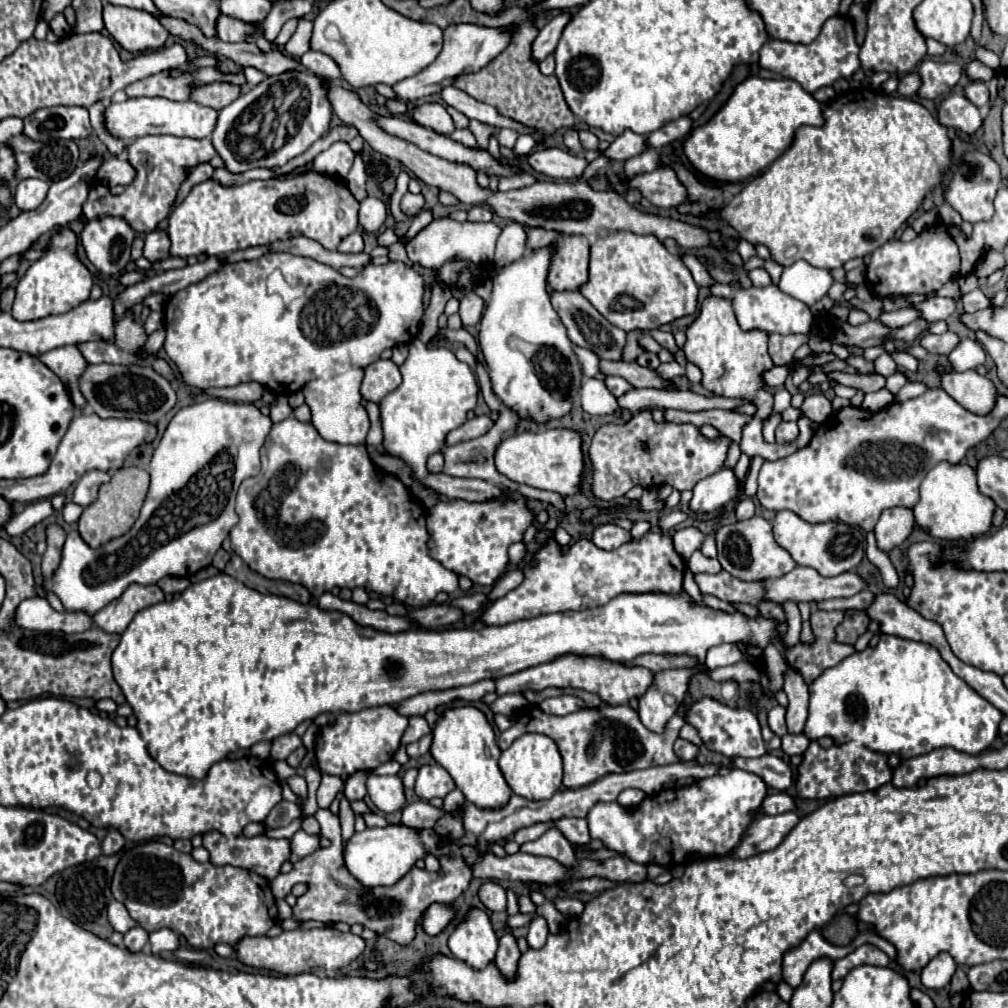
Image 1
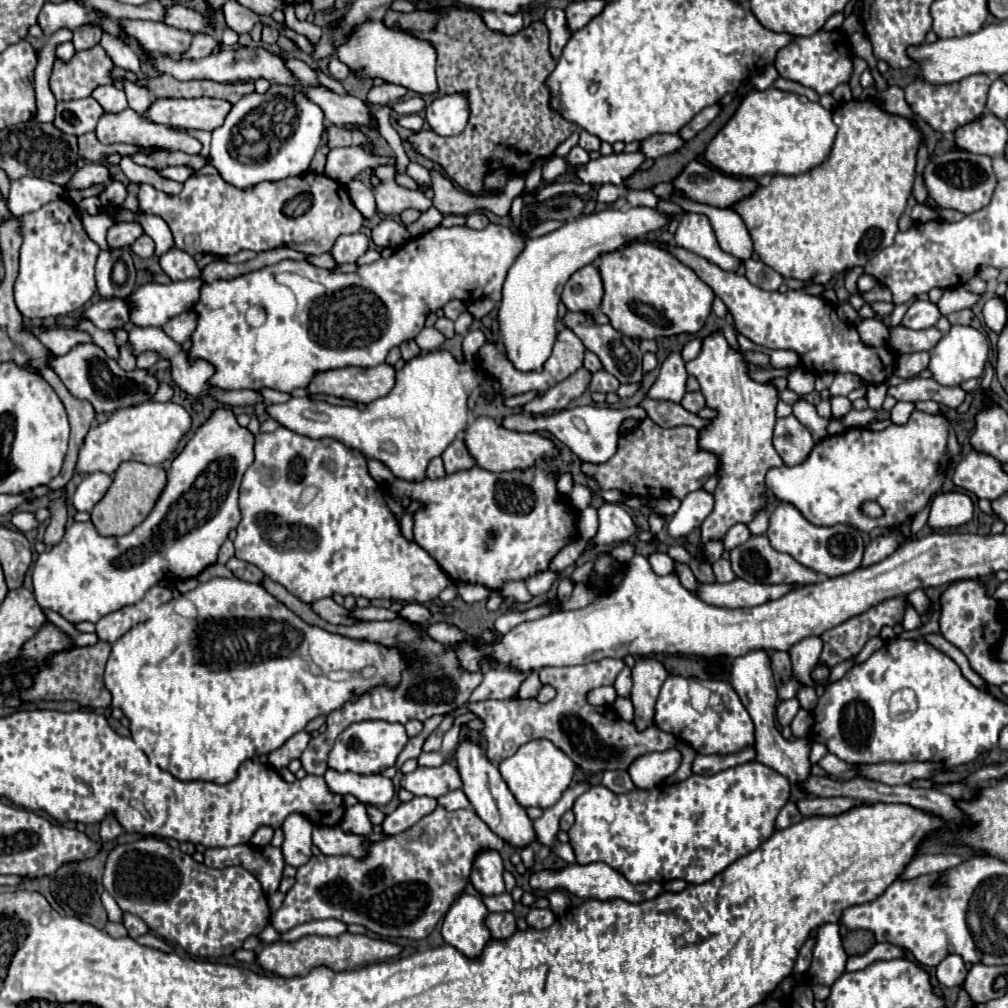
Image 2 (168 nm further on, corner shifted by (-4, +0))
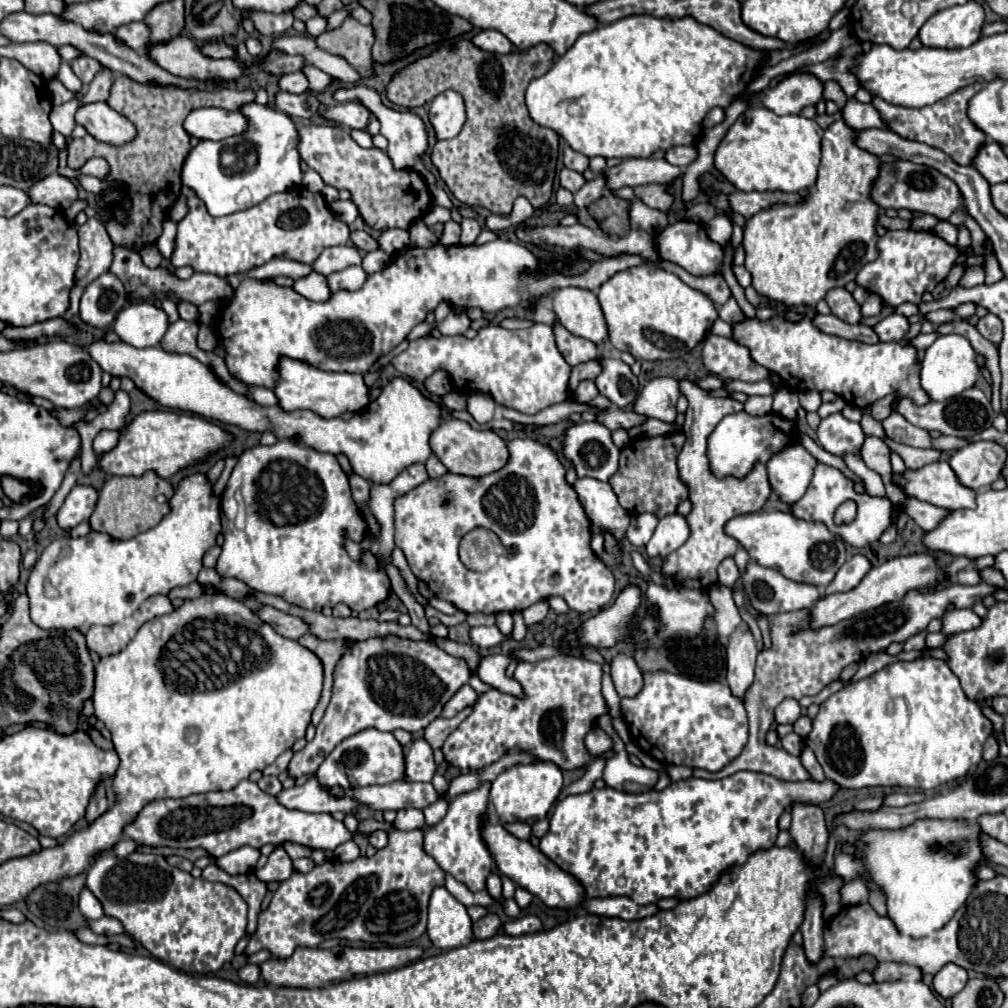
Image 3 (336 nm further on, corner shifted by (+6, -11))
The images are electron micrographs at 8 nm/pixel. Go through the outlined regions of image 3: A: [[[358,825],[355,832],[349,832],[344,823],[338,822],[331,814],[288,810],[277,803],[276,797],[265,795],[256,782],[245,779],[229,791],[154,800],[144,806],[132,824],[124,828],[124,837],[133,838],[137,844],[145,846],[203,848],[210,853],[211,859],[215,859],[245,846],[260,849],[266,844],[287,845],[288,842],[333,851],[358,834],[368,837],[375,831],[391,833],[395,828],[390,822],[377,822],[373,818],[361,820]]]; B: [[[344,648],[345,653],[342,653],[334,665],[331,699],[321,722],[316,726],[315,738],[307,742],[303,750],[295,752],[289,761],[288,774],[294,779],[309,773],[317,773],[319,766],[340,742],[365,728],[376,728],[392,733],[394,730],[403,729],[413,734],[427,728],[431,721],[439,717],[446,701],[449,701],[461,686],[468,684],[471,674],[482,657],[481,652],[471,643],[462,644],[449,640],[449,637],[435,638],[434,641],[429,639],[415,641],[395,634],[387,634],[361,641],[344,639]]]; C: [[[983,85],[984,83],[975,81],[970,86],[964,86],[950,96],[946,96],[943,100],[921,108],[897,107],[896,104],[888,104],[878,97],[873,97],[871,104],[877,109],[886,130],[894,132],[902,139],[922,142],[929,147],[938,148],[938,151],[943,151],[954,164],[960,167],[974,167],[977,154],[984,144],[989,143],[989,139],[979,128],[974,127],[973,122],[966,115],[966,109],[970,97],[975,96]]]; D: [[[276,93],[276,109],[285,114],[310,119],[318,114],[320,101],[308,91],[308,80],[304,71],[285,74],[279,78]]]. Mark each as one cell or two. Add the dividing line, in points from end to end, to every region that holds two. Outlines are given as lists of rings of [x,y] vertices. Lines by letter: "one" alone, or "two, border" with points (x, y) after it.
A: one
B: two, border (433, 642), (452, 655), (461, 657), (472, 672)
C: one
D: two, border (279, 91), (285, 91), (288, 94), (299, 94), (307, 91)

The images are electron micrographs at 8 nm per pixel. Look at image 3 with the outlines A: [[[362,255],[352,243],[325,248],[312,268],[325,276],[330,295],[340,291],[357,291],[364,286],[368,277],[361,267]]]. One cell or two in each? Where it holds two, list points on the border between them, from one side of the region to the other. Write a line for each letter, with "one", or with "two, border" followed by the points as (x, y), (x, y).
A: two, border (360, 265), (348, 265), (342, 269), (330, 271), (325, 276)

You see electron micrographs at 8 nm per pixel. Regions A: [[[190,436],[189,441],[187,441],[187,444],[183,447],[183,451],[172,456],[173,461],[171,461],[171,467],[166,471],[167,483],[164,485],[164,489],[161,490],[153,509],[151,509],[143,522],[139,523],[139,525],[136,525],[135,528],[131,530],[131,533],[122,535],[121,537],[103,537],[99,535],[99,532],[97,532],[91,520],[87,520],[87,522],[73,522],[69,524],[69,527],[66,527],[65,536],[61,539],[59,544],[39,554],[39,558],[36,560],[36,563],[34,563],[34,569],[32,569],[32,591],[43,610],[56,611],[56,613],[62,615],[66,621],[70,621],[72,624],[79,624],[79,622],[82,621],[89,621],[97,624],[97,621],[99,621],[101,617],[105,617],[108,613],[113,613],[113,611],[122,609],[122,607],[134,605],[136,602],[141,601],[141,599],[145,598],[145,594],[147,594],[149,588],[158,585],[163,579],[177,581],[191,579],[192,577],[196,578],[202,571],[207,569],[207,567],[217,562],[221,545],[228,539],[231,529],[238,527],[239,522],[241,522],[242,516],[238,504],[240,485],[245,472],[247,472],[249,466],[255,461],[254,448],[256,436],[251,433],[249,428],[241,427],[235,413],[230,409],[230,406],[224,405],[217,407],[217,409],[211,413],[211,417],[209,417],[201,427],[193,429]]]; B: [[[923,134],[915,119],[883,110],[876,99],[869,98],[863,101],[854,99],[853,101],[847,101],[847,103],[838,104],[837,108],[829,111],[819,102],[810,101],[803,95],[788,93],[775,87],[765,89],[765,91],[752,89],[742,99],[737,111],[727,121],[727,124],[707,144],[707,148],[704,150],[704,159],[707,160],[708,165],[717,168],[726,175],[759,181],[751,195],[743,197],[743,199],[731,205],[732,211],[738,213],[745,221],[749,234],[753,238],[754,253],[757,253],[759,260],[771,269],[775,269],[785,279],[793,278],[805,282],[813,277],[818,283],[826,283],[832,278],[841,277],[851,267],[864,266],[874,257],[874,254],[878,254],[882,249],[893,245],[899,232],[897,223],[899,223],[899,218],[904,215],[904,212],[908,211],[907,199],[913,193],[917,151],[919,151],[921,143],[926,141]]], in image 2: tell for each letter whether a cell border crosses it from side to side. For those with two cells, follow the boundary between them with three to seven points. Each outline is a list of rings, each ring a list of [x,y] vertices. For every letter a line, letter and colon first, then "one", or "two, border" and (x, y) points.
A: one
B: two, border (832, 111), (830, 117), (836, 133), (826, 158), (798, 174), (772, 174), (759, 181)

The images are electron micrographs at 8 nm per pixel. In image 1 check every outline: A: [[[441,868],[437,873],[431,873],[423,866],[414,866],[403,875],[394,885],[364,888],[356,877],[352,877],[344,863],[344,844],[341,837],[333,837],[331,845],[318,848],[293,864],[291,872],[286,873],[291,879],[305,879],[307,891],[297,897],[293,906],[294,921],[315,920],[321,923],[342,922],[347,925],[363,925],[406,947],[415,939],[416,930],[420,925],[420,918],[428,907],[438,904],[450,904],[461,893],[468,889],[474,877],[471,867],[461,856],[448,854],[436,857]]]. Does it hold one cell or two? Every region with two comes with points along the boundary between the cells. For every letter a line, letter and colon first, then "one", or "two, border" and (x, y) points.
A: one

